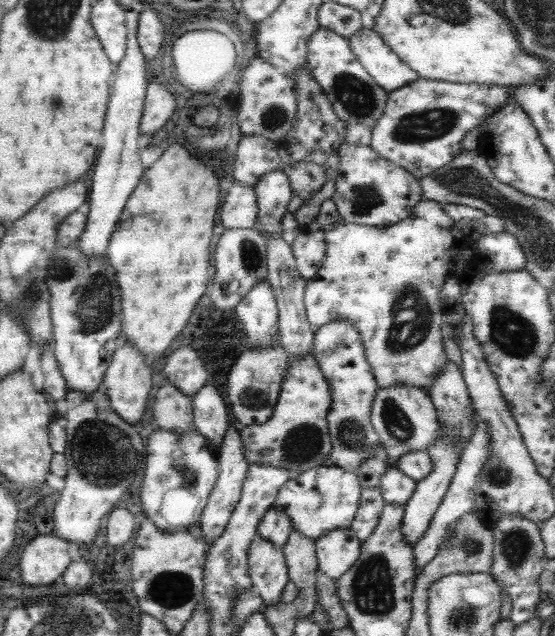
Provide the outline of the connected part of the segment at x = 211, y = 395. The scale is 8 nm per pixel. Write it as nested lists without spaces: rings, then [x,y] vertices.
[[[206,383],[193,396],[193,427],[212,441],[212,447],[220,449],[220,443],[228,429],[228,408],[214,384]]]

